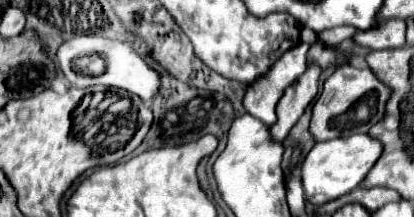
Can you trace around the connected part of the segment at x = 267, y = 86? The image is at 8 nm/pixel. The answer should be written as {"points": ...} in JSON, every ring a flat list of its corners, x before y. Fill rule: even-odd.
{"points":[[298,43,294,49,286,51,268,73,260,75,254,83,248,85,244,93,244,109,252,117,260,119,266,125,276,121,276,103,282,97,284,89,292,85,306,71,306,51,308,43]]}

